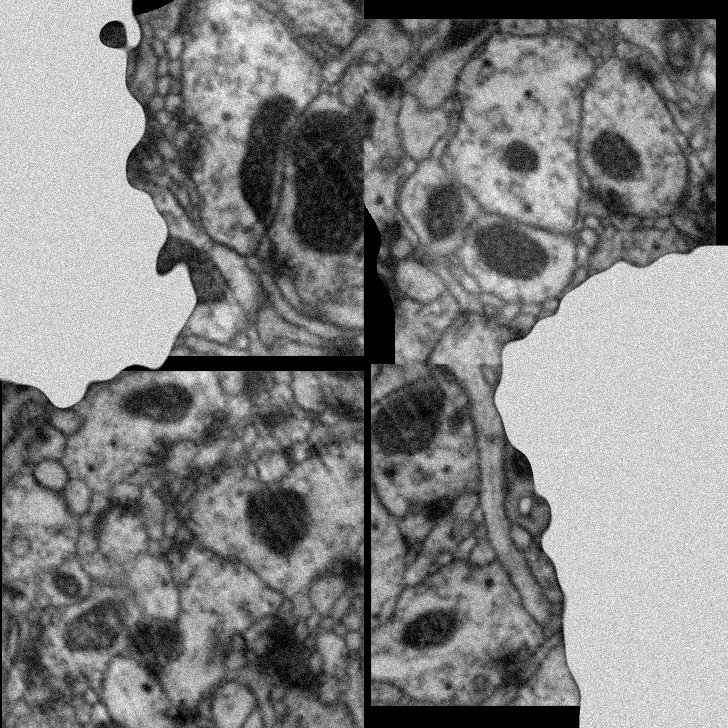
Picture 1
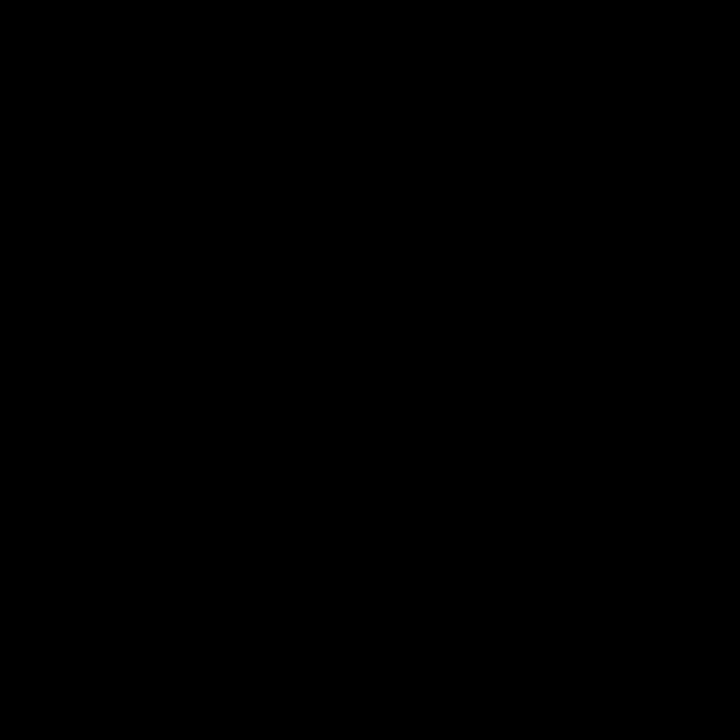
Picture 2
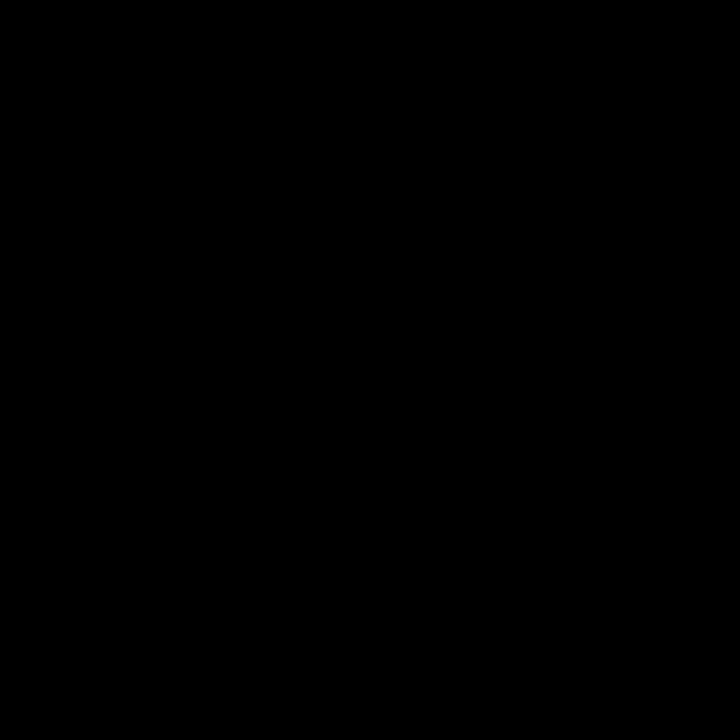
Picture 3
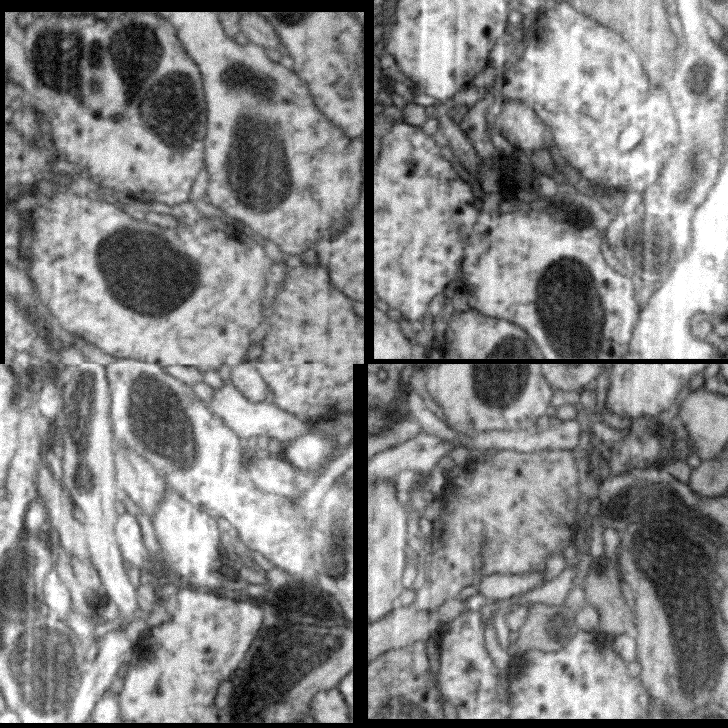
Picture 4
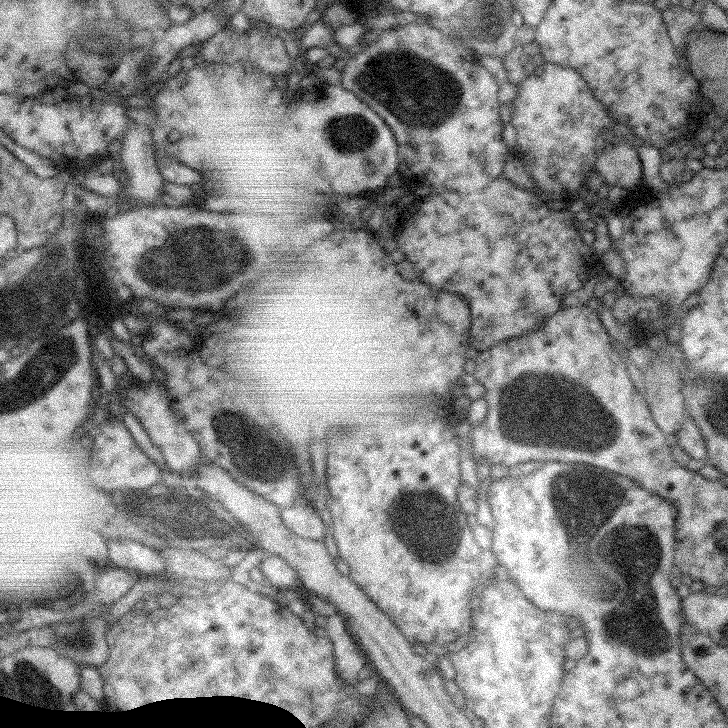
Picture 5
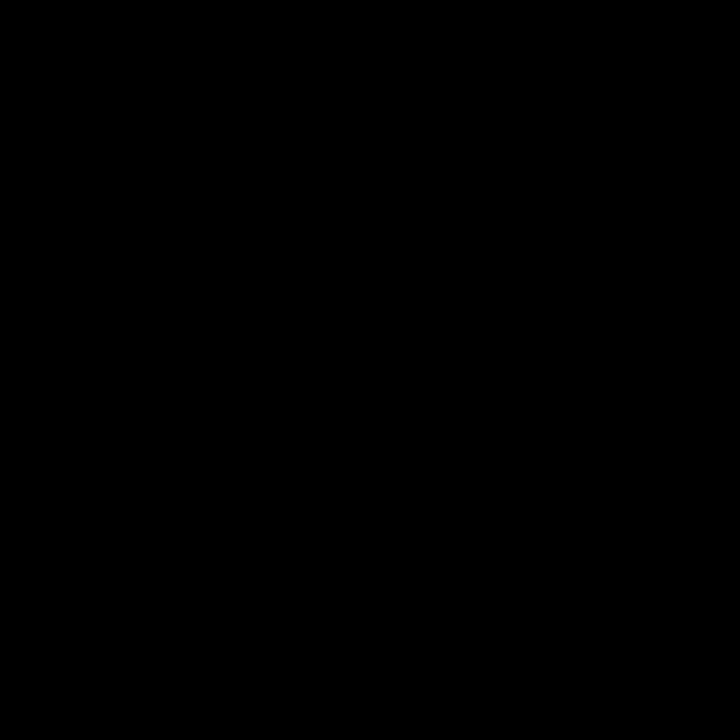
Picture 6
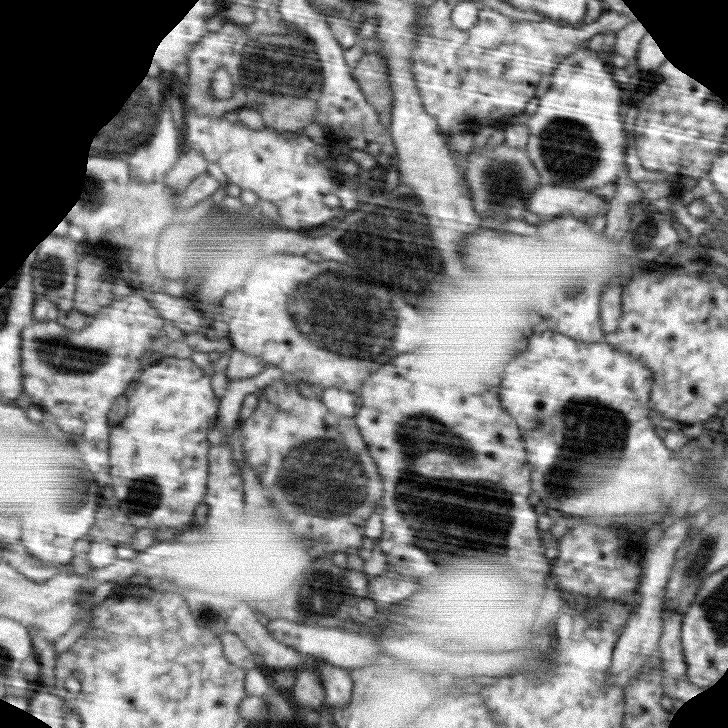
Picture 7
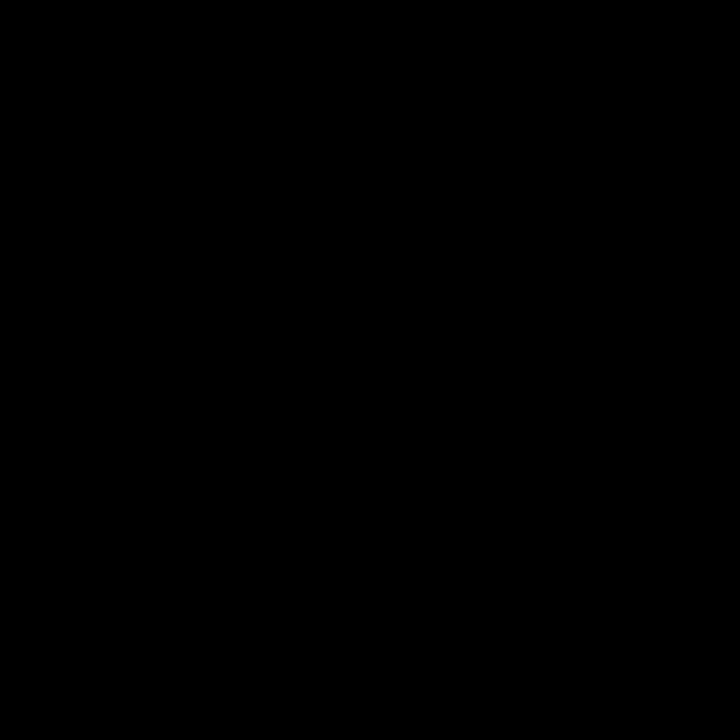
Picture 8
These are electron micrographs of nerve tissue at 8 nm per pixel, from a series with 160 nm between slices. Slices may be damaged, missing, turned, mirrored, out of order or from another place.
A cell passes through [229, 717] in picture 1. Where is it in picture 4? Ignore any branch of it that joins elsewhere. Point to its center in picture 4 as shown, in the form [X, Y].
[329, 709]

